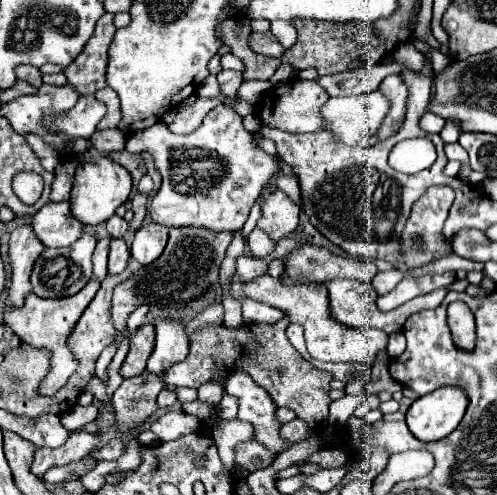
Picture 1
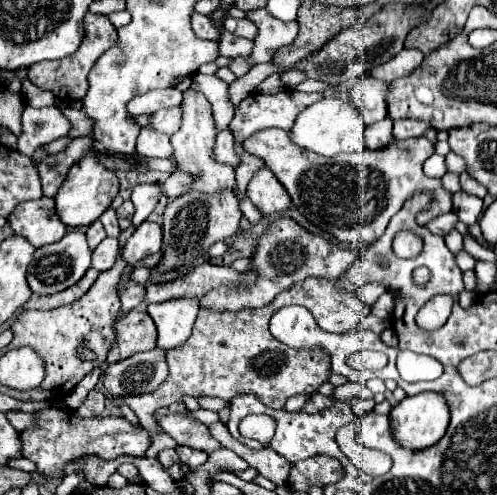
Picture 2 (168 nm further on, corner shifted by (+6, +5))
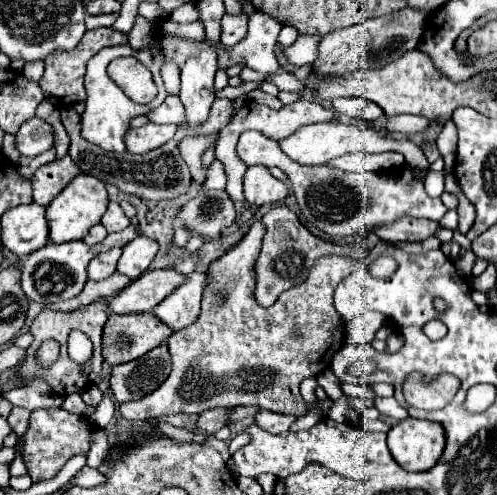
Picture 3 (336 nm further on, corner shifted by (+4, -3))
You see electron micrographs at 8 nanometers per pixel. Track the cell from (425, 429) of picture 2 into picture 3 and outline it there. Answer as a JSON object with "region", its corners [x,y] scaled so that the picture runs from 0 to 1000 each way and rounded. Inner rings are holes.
{"region":[[[841,844],[805,848],[781,873],[781,905],[793,929],[821,954],[865,949],[893,909],[889,857]]]}

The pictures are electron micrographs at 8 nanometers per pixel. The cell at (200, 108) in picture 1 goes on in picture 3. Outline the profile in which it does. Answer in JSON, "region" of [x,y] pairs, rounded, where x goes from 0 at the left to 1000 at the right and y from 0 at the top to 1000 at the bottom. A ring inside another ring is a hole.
{"region":[[[298,246],[274,263],[258,263],[249,275],[249,287],[258,295],[258,307],[290,311],[290,307],[322,299],[326,291],[346,283],[354,263],[358,263],[354,251],[306,251],[306,246]]]}

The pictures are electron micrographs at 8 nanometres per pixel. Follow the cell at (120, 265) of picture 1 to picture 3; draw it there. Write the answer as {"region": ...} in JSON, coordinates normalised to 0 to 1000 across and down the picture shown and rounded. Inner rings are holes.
{"region":[[[225,501],[217,509],[197,513],[177,537],[177,562],[209,566],[209,562],[225,558],[233,549],[233,533],[237,533],[241,513],[245,513],[245,501]]]}

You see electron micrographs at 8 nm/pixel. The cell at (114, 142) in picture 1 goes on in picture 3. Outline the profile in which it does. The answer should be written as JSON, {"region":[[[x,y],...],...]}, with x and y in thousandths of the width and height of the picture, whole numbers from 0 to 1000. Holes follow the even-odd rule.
{"region":[[[129,315],[93,335],[80,335],[60,360],[68,380],[68,408],[97,416],[109,404],[109,396],[121,392],[125,380],[137,376],[141,364],[157,352],[161,343],[153,339],[153,331],[145,331],[141,315]]]}

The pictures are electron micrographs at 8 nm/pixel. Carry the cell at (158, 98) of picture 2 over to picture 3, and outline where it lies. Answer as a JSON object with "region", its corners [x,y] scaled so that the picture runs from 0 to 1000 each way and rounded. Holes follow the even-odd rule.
{"region":[[[342,194],[318,218],[298,226],[294,238],[302,246],[314,246],[314,251],[338,251],[338,246],[366,251],[370,246],[370,214],[366,214],[358,194]]]}

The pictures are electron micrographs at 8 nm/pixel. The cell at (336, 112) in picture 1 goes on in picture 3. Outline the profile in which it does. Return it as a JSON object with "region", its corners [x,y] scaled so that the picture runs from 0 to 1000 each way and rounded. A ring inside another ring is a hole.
{"region":[[[664,242],[652,251],[628,251],[628,255],[612,255],[600,259],[596,267],[588,267],[588,275],[571,279],[559,287],[563,299],[600,331],[620,331],[620,335],[636,335],[636,331],[656,331],[680,315],[692,311],[708,311],[708,307],[744,307],[744,311],[761,311],[761,307],[797,305],[809,307],[815,325],[829,339],[861,341],[865,331],[849,303],[823,283],[789,283],[789,279],[773,279],[761,263],[740,259],[740,255],[716,255],[716,251],[692,251],[680,242]]]}

